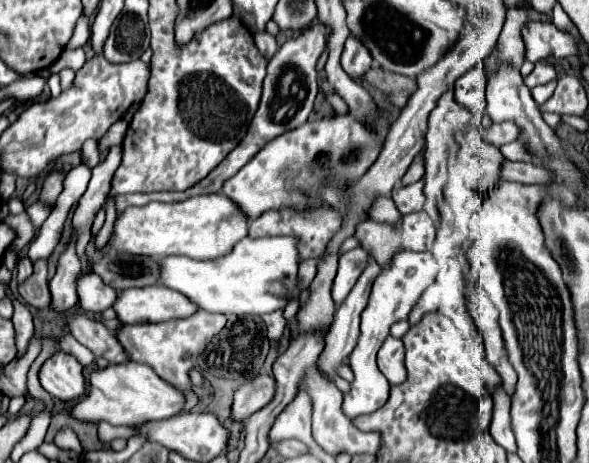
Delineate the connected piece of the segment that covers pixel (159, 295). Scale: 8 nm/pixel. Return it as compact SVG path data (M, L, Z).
M152 285L152 287L118 291L118 297L112 309L116 311L116 317L122 323L132 325L132 323L162 323L168 319L188 317L196 311L196 305L192 305L192 301L188 301L186 297L180 297L180 293L172 293L172 289L164 289L162 285Z

